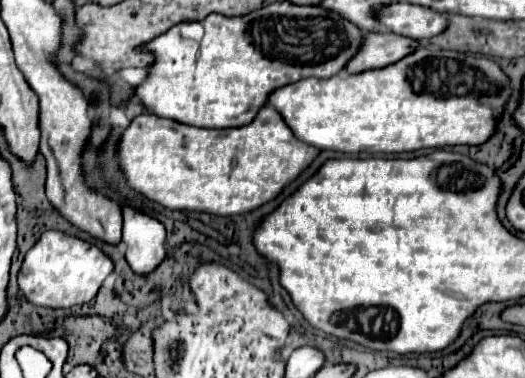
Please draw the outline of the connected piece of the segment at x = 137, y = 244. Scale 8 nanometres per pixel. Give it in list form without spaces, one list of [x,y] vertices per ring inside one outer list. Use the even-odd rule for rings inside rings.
[[[123,206],[123,242],[127,244],[125,258],[127,258],[131,270],[137,276],[147,276],[153,270],[157,270],[161,266],[161,262],[165,260],[165,256],[167,256],[165,226],[159,220],[155,220],[155,218],[143,214],[143,212],[137,212],[129,206]]]

